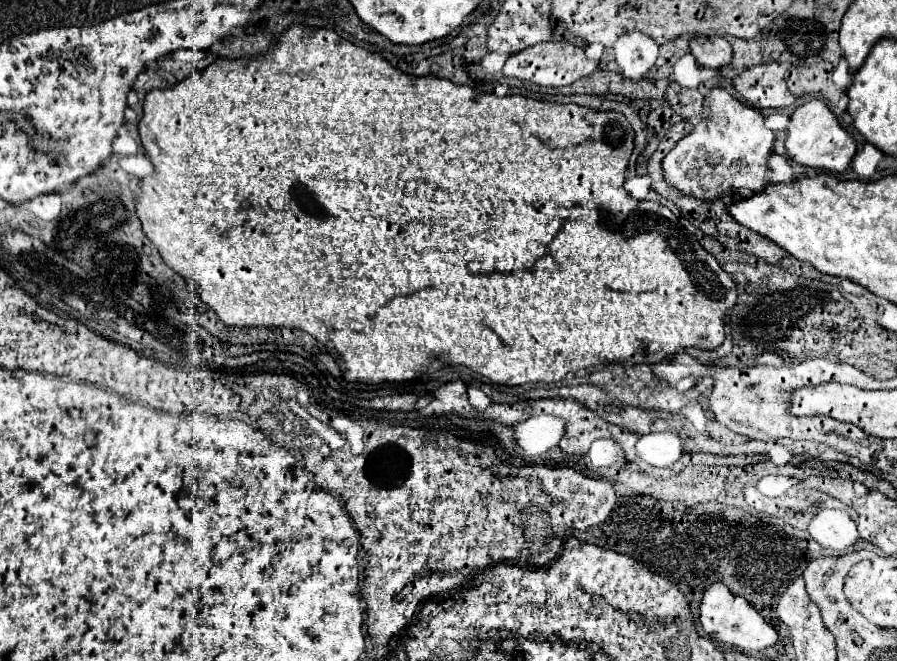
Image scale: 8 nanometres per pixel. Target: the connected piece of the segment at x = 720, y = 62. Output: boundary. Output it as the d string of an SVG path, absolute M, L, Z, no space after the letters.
M694 37L690 41L690 53L698 65L708 69L722 69L732 63L732 47L724 37Z

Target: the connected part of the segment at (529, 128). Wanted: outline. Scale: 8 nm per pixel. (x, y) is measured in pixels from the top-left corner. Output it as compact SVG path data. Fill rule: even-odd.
M292 25L278 41L278 45L266 53L264 57L256 59L238 59L238 61L214 61L208 65L202 73L194 73L188 79L180 81L178 85L170 89L150 91L144 101L144 117L138 123L140 141L146 149L152 165L154 175L142 179L142 193L136 199L136 213L142 221L144 233L150 237L150 241L160 251L162 259L170 269L174 269L178 275L186 279L190 287L196 287L196 293L200 299L214 309L218 319L228 327L294 327L300 331L310 333L314 339L324 343L326 351L330 355L336 355L336 361L342 367L342 377L348 383L368 383L368 385L379 385L383 383L402 383L420 380L420 377L434 373L442 365L464 365L484 377L488 377L494 383L500 385L524 385L524 383L554 383L564 379L566 373L572 373L576 369L592 369L598 365L610 365L610 363L646 363L654 365L664 359L670 359L678 353L684 353L684 349L718 349L724 343L724 315L730 307L734 307L738 299L738 289L732 277L718 265L718 261L706 253L698 239L688 233L676 219L676 215L660 205L660 203L646 203L632 199L624 189L624 177L628 159L634 149L634 131L628 123L628 119L618 111L594 111L590 107L580 105L560 105L560 103L544 103L534 101L522 95L510 95L510 97L496 97L486 93L476 93L472 87L458 87L448 79L438 77L414 77L404 75L398 69L394 69L388 61L384 61L378 53L370 53L358 45L352 45L350 41L340 39L330 29L316 29L316 27L304 27L304 25Z

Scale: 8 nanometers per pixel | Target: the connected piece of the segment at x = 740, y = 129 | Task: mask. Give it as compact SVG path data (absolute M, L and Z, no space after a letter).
M716 87L704 99L702 121L664 157L664 181L700 203L712 203L738 193L742 187L760 193L770 183L768 159L774 153L774 141L776 135L764 125L764 115L758 109L742 105L730 93Z

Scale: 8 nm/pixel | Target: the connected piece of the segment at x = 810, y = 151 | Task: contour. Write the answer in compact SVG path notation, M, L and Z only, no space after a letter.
M812 99L800 105L790 117L786 151L790 159L794 159L800 165L822 169L826 173L844 173L856 155L856 141L840 127L836 115L822 101Z

